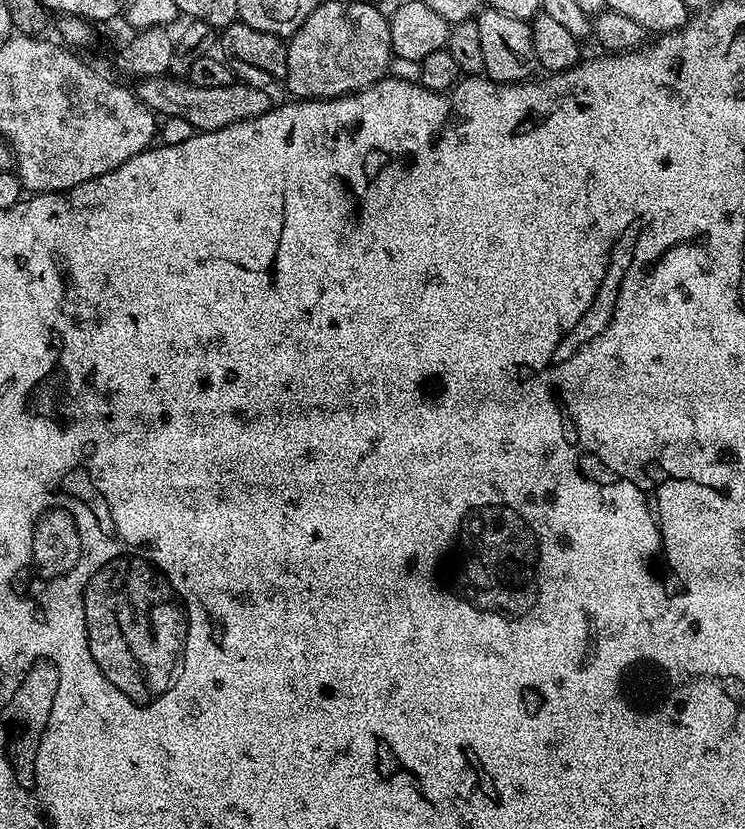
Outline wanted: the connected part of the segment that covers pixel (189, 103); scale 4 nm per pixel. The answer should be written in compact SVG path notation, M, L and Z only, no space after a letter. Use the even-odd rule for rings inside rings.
M171 75L149 76L135 85L136 97L144 105L161 117L177 116L186 118L197 132L222 130L234 122L258 118L270 107L269 93L263 88L253 88L250 84L233 82L230 86L194 86L187 79L173 78Z

